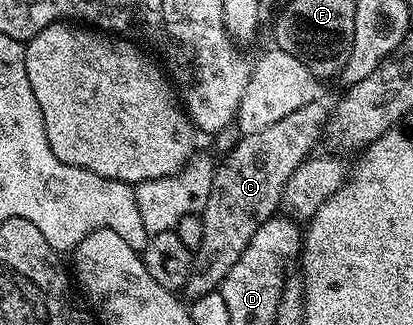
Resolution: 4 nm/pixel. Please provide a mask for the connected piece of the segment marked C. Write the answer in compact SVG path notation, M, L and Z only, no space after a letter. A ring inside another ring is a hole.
M325 96L316 97L308 104L304 104L304 108L296 108L296 112L288 112L284 120L276 120L276 124L268 124L268 128L260 128L260 132L241 135L237 139L239 142L231 148L230 155L223 162L217 163L212 180L212 192L208 192L208 204L200 215L203 222L203 240L200 241L198 250L193 251L192 272L184 287L187 299L193 300L219 289L224 276L232 272L232 264L236 264L244 248L248 248L248 240L256 236L256 228L260 228L260 224L264 224L279 213L282 206L282 189L284 184L288 184L288 176L292 176L292 172L296 172L296 168L300 168L300 164L311 157L313 150L310 149L323 137L331 109L331 99L328 100Z

